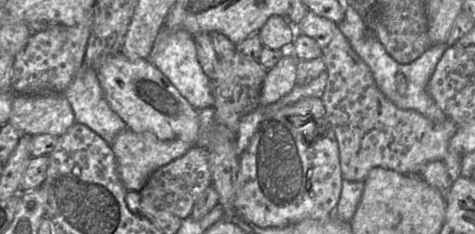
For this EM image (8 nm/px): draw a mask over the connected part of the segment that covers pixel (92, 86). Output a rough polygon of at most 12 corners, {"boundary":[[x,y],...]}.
{"boundary":[[84,62],[64,95],[110,146],[127,128]]}

